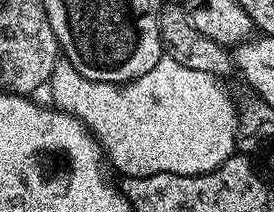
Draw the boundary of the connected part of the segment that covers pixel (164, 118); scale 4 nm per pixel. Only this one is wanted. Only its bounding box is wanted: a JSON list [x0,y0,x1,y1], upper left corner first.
[48,56,239,178]

